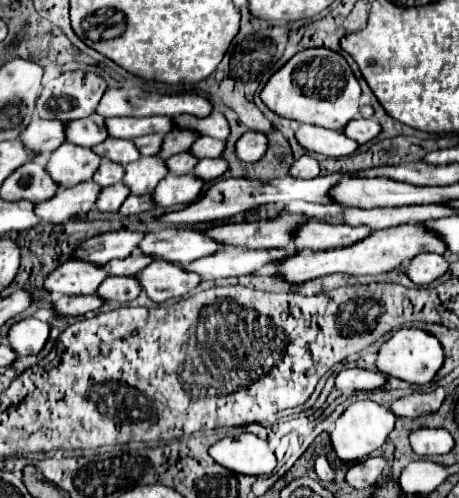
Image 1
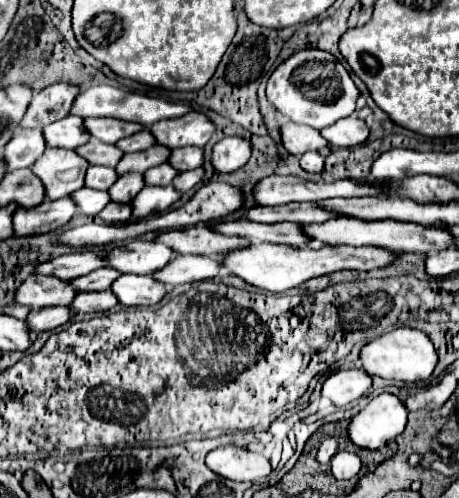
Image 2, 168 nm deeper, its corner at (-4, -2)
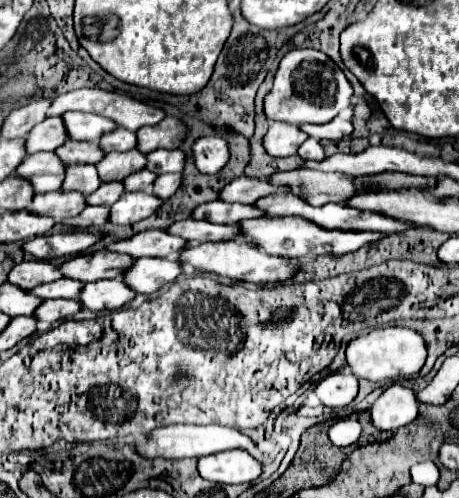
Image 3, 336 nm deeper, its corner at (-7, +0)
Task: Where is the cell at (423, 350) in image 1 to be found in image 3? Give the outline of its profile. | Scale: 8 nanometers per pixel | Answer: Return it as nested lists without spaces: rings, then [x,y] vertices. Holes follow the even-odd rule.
[[[376,328],[368,334],[352,338],[346,346],[346,362],[356,378],[382,382],[392,378],[408,378],[420,372],[426,362],[426,344],[424,338],[408,328]]]

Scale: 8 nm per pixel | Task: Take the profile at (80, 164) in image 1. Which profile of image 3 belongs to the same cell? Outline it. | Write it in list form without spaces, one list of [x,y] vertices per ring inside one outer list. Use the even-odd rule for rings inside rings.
[[[40,152],[26,156],[18,164],[14,174],[28,180],[34,192],[52,192],[60,190],[60,180],[64,180],[64,168],[66,164],[60,164],[60,158],[56,158],[54,152]]]

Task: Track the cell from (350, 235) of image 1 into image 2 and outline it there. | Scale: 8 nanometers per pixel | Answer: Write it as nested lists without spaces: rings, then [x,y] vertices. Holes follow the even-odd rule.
[[[249,220],[239,222],[221,222],[213,226],[221,230],[221,234],[249,238],[251,242],[273,242],[273,244],[291,244],[303,246],[309,244],[313,238],[303,230],[303,226],[295,222],[279,222],[279,224],[257,224]]]

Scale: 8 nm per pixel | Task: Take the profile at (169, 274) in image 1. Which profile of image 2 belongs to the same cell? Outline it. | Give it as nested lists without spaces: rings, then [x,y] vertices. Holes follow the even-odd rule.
[[[125,274],[113,282],[111,290],[125,306],[153,306],[171,292],[171,286],[155,280],[151,274]]]

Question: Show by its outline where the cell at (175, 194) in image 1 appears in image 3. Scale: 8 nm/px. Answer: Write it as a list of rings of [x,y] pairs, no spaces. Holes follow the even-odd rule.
[[[126,192],[120,196],[120,200],[116,200],[116,204],[110,206],[108,222],[120,226],[140,222],[148,218],[160,204],[162,200],[158,200],[150,192]]]

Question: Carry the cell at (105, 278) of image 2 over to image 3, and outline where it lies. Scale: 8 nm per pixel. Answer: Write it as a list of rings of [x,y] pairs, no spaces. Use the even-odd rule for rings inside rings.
[[[54,280],[48,284],[40,284],[32,290],[28,290],[30,294],[34,294],[40,300],[50,300],[50,298],[76,298],[76,292],[80,292],[84,284],[76,284],[76,280]]]

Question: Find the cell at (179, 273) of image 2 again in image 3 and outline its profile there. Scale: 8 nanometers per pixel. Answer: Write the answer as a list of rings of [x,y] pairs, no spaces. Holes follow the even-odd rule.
[[[138,258],[130,268],[126,268],[120,274],[120,278],[136,294],[152,294],[166,286],[168,282],[176,280],[180,274],[182,268],[180,264],[176,264],[176,260]]]

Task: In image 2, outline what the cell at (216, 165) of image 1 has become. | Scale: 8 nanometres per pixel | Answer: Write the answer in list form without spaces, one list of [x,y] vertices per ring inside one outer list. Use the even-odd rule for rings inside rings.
[[[195,168],[195,170],[189,170],[189,172],[181,172],[173,180],[173,186],[177,186],[177,190],[181,190],[181,192],[187,192],[187,190],[195,188],[203,178],[205,178],[205,168]]]

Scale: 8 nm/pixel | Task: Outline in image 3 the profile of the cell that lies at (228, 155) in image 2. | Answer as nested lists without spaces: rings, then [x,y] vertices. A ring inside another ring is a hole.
[[[204,136],[194,140],[192,158],[202,174],[216,174],[228,162],[228,144],[220,136]]]

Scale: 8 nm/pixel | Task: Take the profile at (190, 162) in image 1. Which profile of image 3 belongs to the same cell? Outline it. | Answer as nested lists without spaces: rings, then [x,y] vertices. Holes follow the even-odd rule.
[[[142,168],[142,170],[138,170],[138,172],[134,172],[134,174],[130,174],[130,176],[126,176],[124,180],[122,180],[122,184],[124,184],[124,190],[126,192],[138,192],[138,190],[150,190],[152,188],[152,180],[154,180],[156,176],[152,176],[152,172],[148,172],[146,168]]]

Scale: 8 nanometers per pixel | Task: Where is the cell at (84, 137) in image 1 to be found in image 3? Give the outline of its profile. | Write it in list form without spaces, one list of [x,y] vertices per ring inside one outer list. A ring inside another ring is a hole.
[[[46,118],[40,124],[36,124],[28,138],[26,138],[26,154],[36,154],[36,152],[46,152],[46,150],[56,150],[60,144],[68,140],[68,134],[64,132],[64,124],[58,118]]]

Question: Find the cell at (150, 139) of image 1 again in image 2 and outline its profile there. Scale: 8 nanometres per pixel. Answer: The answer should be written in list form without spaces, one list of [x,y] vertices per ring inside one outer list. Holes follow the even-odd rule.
[[[143,130],[139,134],[133,134],[133,136],[123,138],[121,142],[117,142],[117,146],[123,152],[141,152],[141,150],[147,150],[147,148],[151,148],[155,144],[157,144],[157,140],[153,138],[153,134],[149,130]]]

